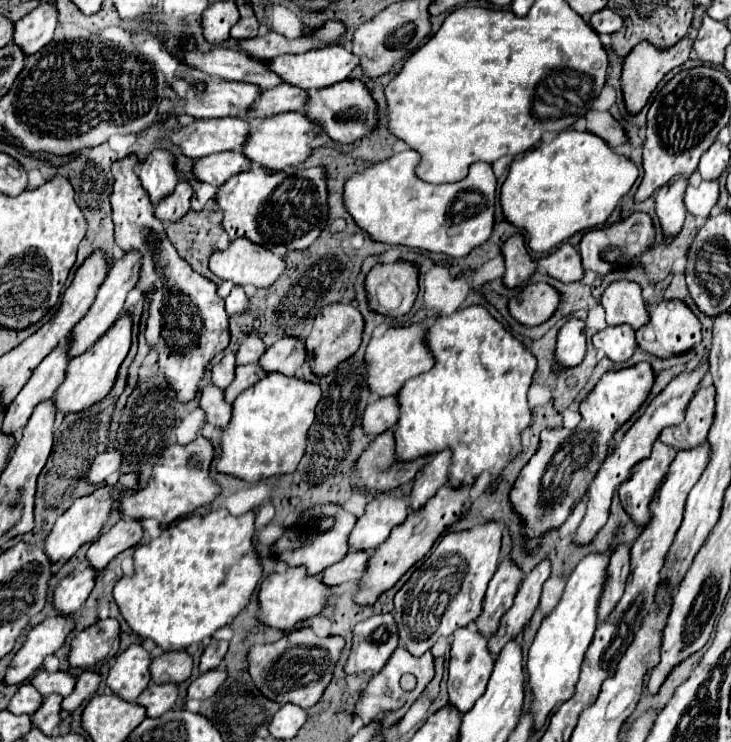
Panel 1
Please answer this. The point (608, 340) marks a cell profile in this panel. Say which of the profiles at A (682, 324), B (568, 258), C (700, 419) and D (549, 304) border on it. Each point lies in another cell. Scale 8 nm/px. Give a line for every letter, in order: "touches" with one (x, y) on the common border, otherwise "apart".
A: touches (635, 338)
B: apart
C: apart
D: apart

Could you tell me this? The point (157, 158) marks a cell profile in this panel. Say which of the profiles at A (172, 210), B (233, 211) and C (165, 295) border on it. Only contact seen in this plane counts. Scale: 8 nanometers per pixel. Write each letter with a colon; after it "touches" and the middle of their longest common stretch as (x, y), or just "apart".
A: touches (168, 193)
B: apart
C: touches (143, 185)

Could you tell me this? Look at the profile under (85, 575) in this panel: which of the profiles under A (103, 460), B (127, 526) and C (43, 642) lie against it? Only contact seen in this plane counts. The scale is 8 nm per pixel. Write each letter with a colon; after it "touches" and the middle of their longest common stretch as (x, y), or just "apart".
A: apart
B: touches (91, 566)
C: touches (66, 613)

